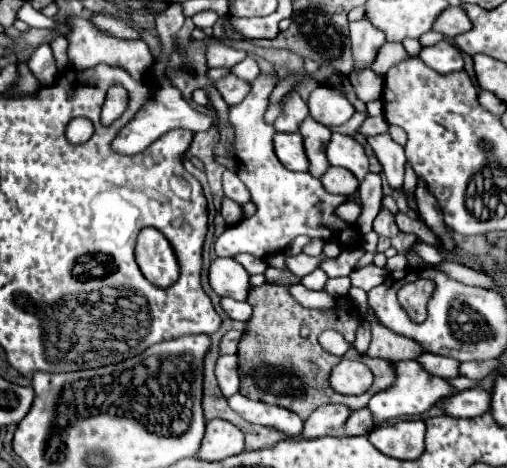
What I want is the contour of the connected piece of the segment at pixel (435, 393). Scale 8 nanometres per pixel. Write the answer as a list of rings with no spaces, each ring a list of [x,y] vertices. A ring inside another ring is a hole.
[[[398,361],[398,363],[394,363],[394,367],[396,367],[396,383],[388,391],[376,393],[368,403],[368,409],[374,413],[376,423],[388,421],[388,419],[394,419],[400,415],[420,415],[420,413],[428,411],[430,407],[434,407],[440,399],[454,393],[454,389],[448,387],[448,383],[444,379],[436,379],[436,377],[428,375],[426,371],[420,369],[420,365],[416,361]]]

